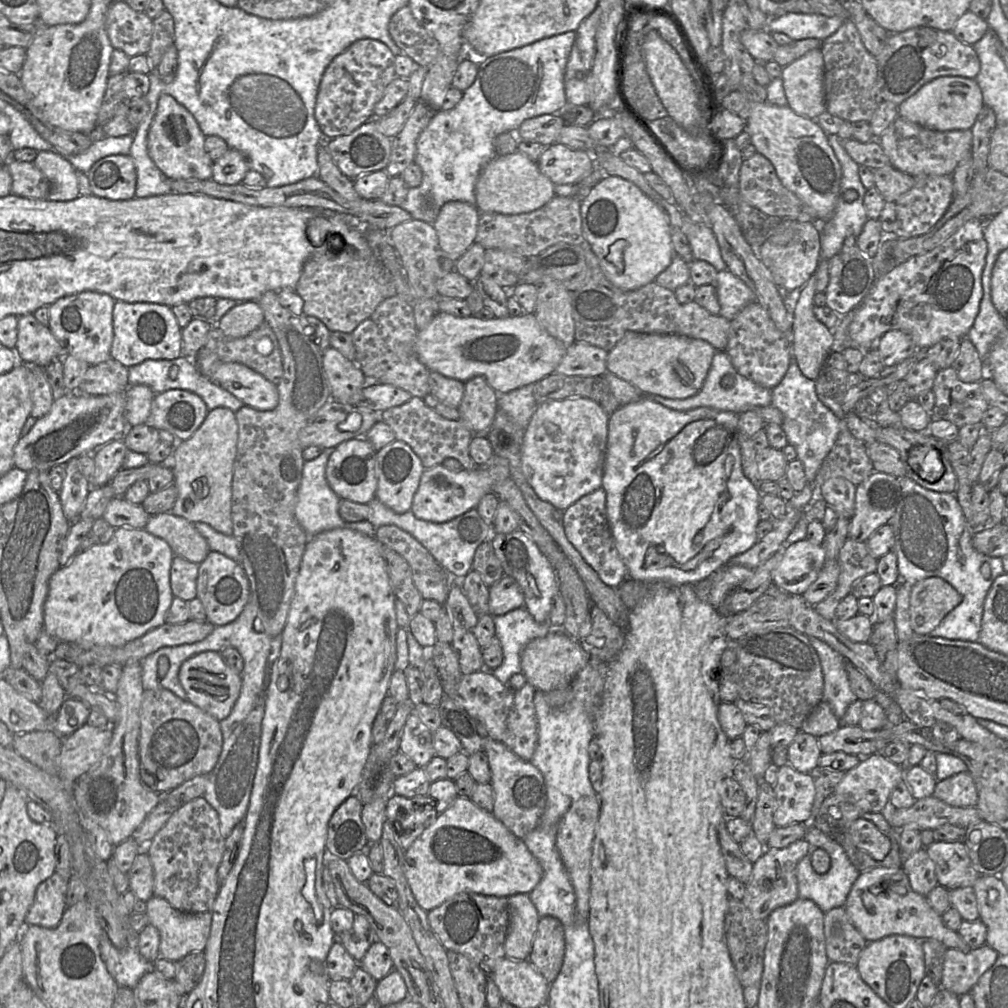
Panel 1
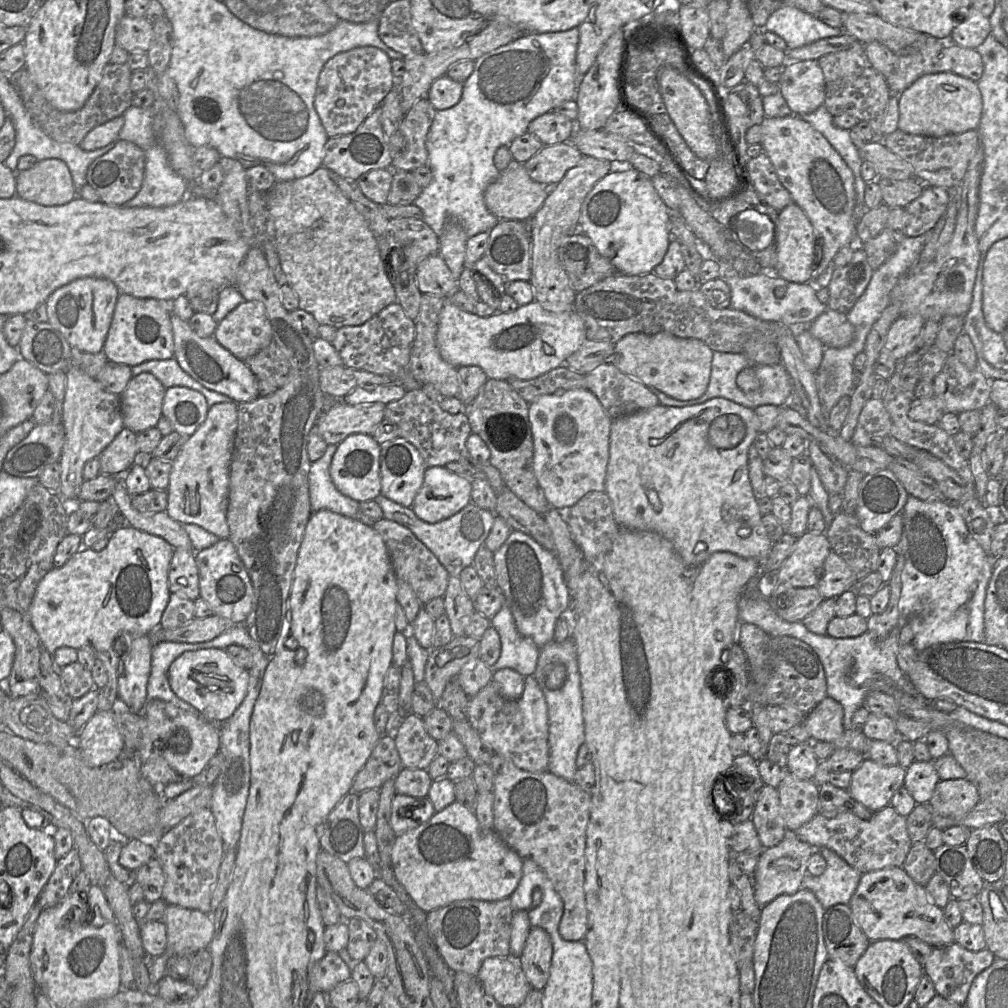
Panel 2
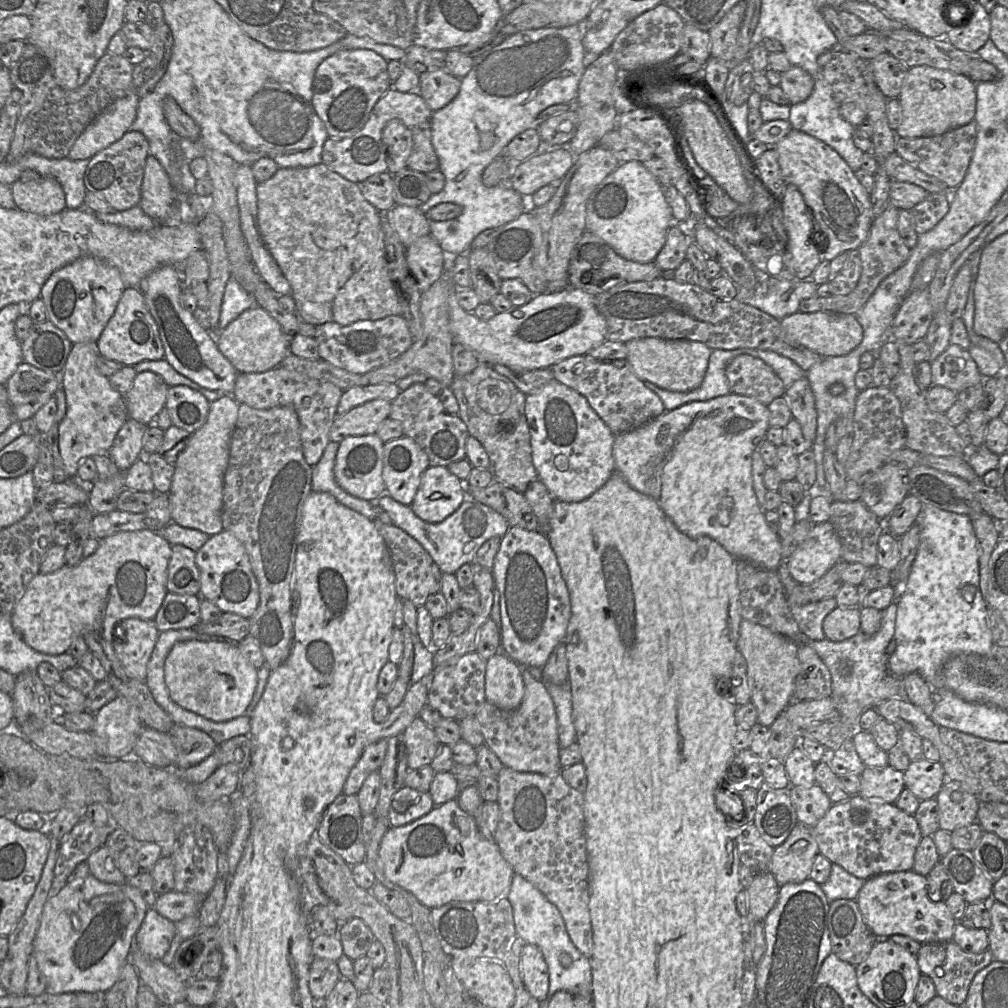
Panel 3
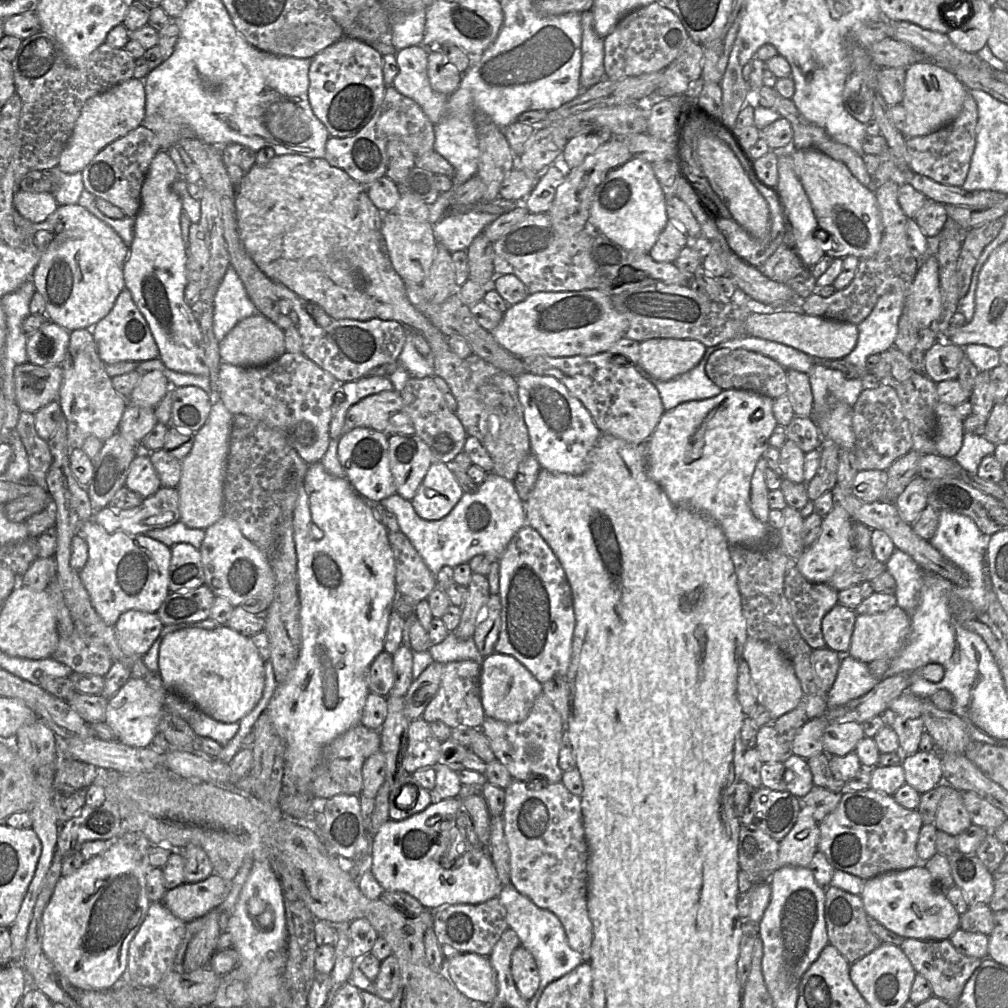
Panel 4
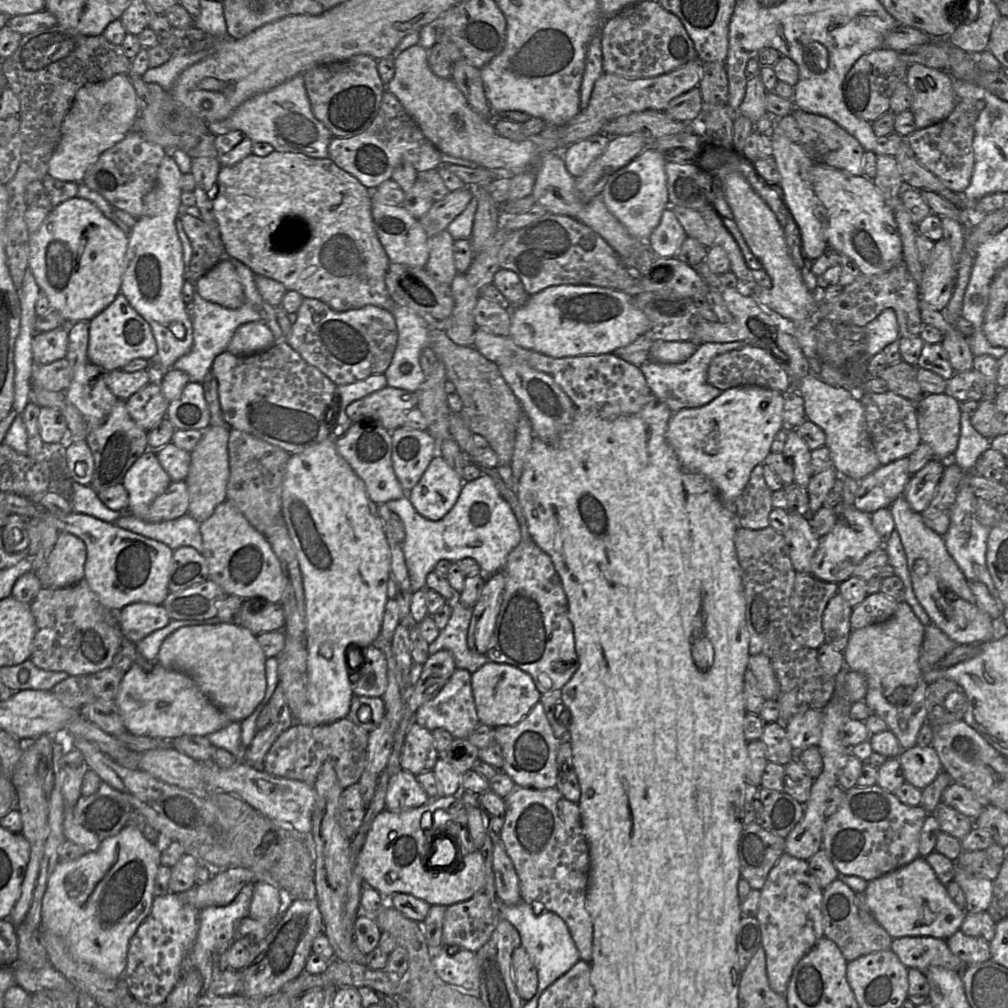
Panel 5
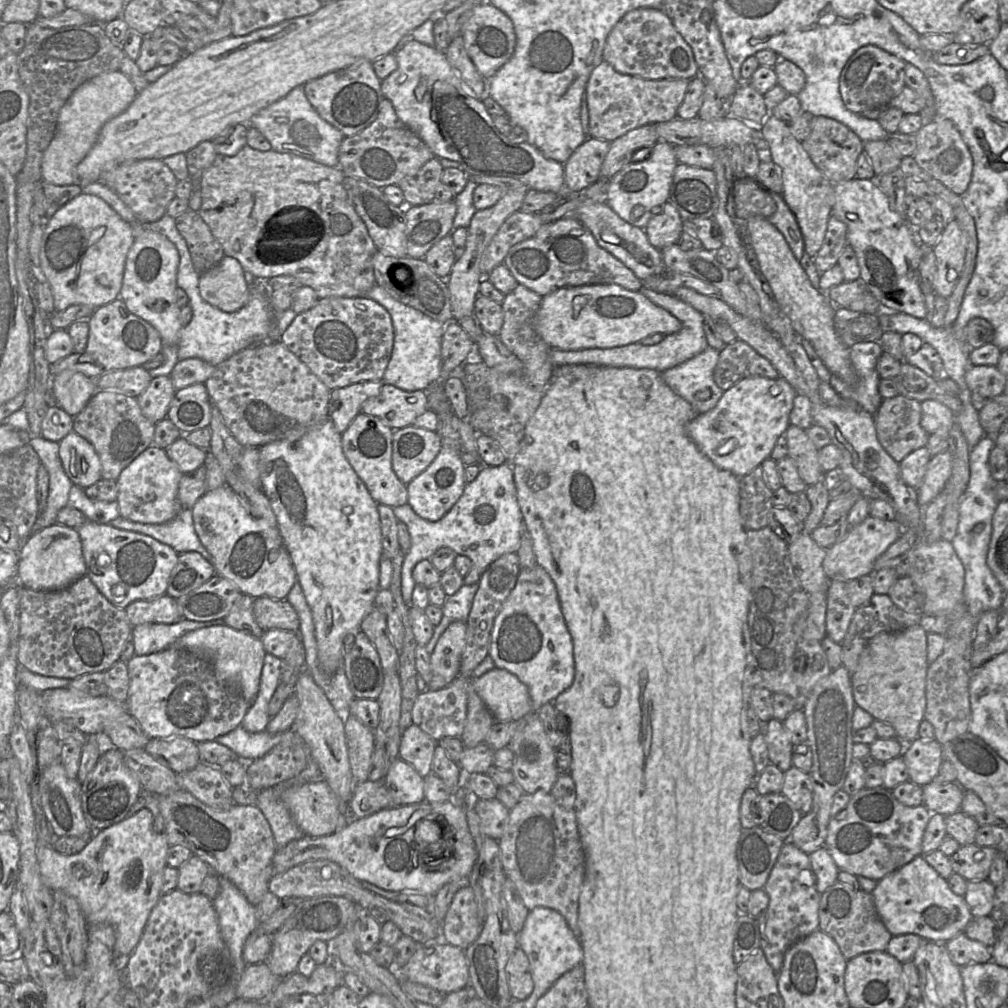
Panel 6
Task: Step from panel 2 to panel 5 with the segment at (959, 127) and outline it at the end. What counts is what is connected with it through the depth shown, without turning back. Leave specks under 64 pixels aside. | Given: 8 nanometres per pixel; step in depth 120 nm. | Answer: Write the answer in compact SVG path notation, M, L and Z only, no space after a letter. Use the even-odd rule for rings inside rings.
M920 64L908 65L906 84L912 93L910 111L914 115L916 129L929 127L946 119L953 111L957 98L953 90L953 78L945 70Z

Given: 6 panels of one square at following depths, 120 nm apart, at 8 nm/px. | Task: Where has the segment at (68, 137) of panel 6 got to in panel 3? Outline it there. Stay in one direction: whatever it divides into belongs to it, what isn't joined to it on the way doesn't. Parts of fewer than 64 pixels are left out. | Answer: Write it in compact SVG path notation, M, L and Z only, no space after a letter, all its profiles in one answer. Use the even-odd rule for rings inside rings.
M135 91L110 104L85 128L67 157L71 160L91 159L120 140L136 119L139 100Z

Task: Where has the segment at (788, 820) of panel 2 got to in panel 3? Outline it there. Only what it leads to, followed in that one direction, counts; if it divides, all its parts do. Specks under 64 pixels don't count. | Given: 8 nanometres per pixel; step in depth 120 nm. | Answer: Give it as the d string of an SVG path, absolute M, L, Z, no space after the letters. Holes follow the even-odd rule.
M816 783L811 787L790 786L786 790L789 791L796 810L798 823L808 827L816 825L833 804L824 790Z

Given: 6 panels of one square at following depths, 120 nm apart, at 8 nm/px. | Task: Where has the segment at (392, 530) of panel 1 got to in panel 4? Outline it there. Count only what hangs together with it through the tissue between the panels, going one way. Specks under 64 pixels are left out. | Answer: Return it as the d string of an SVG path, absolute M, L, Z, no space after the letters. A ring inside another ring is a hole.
M389 532L388 540L395 562L396 589L415 604L425 600L438 587L434 575L409 539L401 532Z

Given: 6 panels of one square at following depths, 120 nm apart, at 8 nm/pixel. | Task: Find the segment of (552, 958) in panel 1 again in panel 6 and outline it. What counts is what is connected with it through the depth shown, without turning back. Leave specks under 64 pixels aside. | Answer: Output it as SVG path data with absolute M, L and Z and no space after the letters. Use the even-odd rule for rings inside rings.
M517 947L510 957L506 965L506 972L513 999L528 998L533 991L534 982L529 959L520 947Z

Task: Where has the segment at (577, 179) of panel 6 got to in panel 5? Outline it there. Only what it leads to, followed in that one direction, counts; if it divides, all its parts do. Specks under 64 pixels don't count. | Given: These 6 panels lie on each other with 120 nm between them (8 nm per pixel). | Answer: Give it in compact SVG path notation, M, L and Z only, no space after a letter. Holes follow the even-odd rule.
M598 133L573 143L561 151L561 157L568 172L574 178L579 178L589 165L604 152L609 140L609 136Z

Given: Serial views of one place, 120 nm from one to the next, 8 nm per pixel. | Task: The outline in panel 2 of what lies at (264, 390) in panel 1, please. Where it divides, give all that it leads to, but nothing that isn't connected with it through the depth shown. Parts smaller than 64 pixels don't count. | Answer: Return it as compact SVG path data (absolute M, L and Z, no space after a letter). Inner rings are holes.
M171 313L170 321L174 342L173 358L183 371L207 389L224 394L237 404L250 402L259 397L257 378L244 361L224 349L213 336L199 337L190 328L188 321L182 320L177 315Z

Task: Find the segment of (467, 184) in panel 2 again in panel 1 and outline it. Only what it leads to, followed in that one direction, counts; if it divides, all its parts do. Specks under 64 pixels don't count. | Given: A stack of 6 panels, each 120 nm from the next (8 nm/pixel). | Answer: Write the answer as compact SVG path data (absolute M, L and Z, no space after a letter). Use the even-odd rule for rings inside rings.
M568 31L562 34L554 35L535 41L531 44L505 51L499 54L492 55L484 60L478 67L478 73L473 84L463 92L461 101L451 110L440 110L435 112L427 127L421 132L416 144L416 156L414 162L418 164L422 170L423 179L418 187L409 188L406 199L399 205L402 209L409 212L412 219L421 220L432 224L435 222L441 207L450 201L462 201L476 206L475 185L479 174L483 168L496 156L494 150L495 138L504 132L515 132L518 130L522 122L526 119L544 115L554 114L561 115L561 111L568 104L565 95L564 74L566 64L575 40L575 31Z

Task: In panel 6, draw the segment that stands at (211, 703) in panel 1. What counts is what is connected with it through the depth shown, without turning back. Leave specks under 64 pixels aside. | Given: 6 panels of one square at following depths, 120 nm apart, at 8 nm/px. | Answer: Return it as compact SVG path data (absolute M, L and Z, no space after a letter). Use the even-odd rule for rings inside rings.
M226 624L200 628L182 635L175 646L207 659L216 680L238 691L251 704L259 688L266 651L260 638L235 630Z

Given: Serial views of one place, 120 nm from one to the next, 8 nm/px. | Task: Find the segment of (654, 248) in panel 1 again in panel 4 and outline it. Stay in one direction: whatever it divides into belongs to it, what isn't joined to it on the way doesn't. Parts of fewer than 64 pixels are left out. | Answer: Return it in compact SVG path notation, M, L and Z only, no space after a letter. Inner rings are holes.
M633 157L612 170L597 187L590 208L589 223L628 251L649 253L668 222L666 196L652 164Z

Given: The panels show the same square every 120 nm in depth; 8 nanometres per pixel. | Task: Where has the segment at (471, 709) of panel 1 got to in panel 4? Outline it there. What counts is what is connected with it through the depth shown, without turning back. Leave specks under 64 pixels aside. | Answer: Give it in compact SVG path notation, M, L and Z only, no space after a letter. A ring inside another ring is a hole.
M541 693L521 722L506 723L485 717L481 730L487 737L495 758L507 769L513 780L530 781L542 777L548 782L558 783L563 774L558 765L558 757L565 722Z

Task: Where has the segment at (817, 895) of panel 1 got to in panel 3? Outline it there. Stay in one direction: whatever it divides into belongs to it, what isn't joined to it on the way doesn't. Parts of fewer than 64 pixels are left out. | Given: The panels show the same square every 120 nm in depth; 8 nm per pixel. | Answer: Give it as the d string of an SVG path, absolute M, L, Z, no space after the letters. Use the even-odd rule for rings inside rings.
M832 863L830 877L822 884L822 889L829 901L836 899L856 900L865 881L852 875L840 865Z

